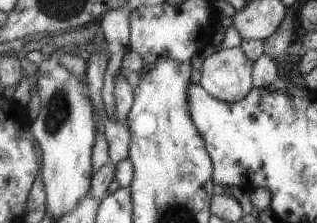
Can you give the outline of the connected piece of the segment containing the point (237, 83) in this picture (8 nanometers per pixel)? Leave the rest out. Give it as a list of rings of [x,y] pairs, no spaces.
[[[241,46],[216,49],[214,54],[203,59],[200,84],[218,100],[237,103],[256,89],[254,67],[255,61]]]

